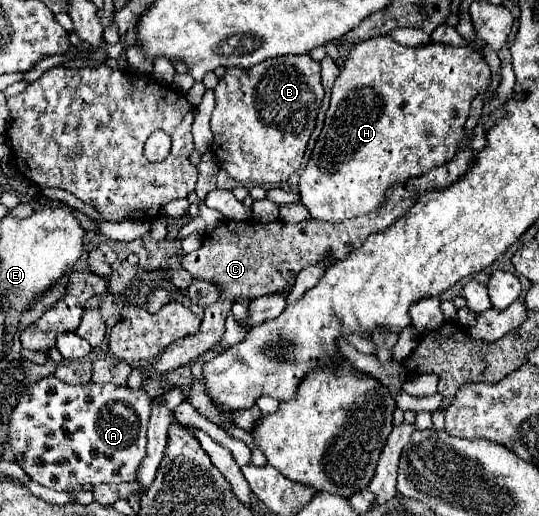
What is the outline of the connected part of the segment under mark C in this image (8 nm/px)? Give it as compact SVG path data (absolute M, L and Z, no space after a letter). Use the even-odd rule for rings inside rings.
M460 149L456 157L450 163L444 163L442 167L436 167L434 171L428 171L426 175L420 175L418 179L408 179L406 183L400 183L398 187L392 187L386 193L386 199L378 211L370 211L370 215L360 215L356 219L344 221L344 223L326 223L316 219L306 219L302 223L260 223L254 219L248 221L222 221L216 229L208 231L204 235L204 243L194 253L188 253L182 257L182 267L192 273L194 279L210 281L220 289L220 299L212 305L204 307L204 321L196 335L184 337L170 347L166 347L152 363L152 369L156 373L168 373L174 371L188 361L196 359L204 351L208 351L212 345L216 345L224 335L224 321L226 315L236 301L236 297L244 299L256 299L270 293L290 293L296 275L310 267L310 265L324 265L330 267L342 259L346 259L352 251L362 247L362 243L368 239L368 235L382 231L394 222L396 217L402 217L418 193L428 189L442 189L458 181L470 167L474 157L474 151Z

